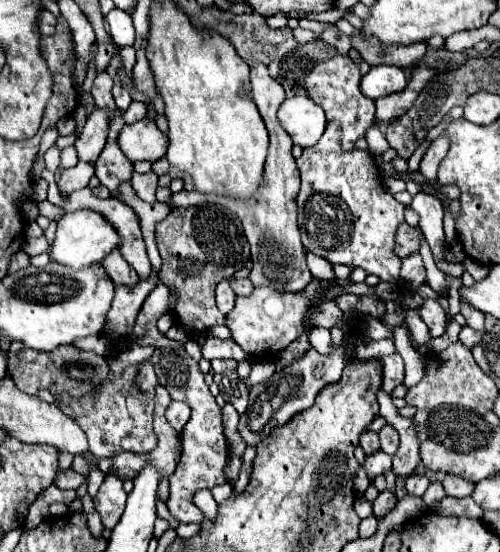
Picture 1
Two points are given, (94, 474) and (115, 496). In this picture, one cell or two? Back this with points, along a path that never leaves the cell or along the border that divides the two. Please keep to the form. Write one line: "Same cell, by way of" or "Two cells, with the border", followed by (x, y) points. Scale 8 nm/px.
Two cells, with the border (93, 498), (99, 492), (99, 487), (101, 487), (103, 481), (105, 481), (106, 474)

